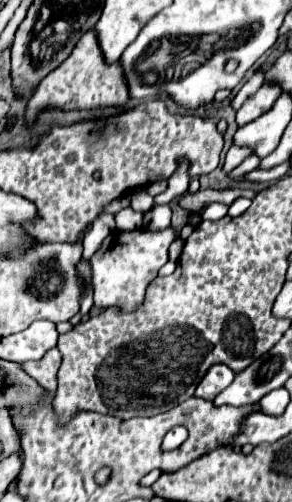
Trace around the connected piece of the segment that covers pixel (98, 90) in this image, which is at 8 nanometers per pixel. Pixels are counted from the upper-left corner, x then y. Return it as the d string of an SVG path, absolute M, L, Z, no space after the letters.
M90 29L80 37L76 43L76 49L68 55L66 61L62 61L32 93L26 109L26 125L32 125L36 119L36 113L42 107L62 107L62 109L98 109L98 107L118 107L128 101L128 85L124 83L124 73L120 73L120 63L108 65L104 61L102 49L96 41L96 31Z

